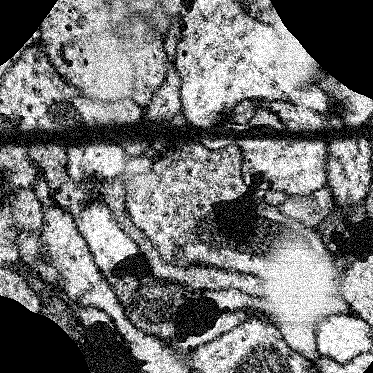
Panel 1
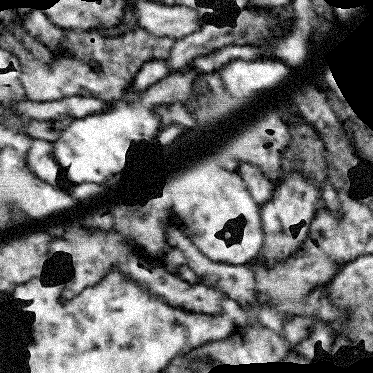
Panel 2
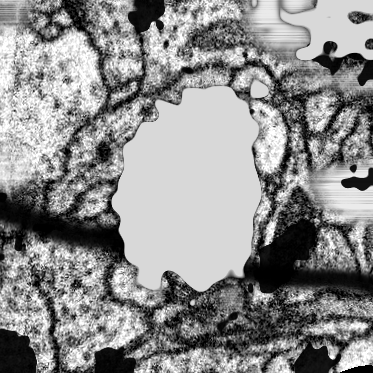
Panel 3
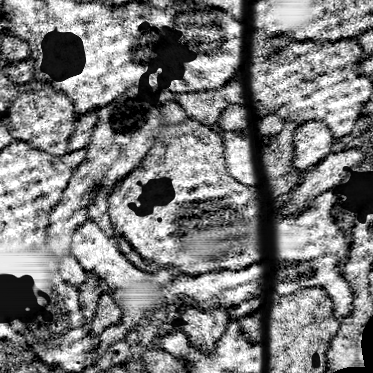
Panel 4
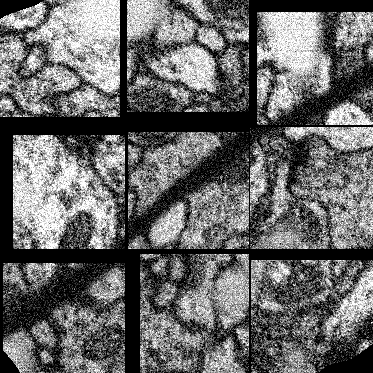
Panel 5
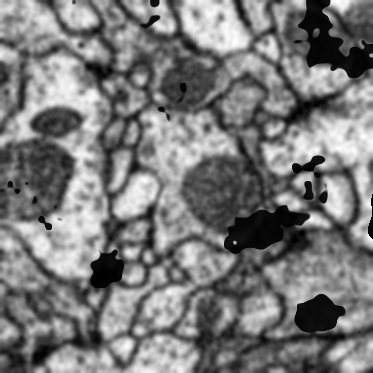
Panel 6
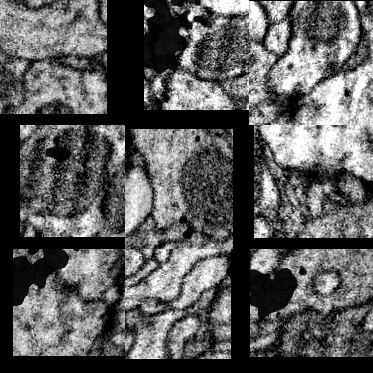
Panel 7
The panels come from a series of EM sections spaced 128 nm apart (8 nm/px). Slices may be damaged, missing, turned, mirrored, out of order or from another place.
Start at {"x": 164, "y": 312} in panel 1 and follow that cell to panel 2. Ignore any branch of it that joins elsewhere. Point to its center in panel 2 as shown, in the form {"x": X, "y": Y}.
{"x": 178, "y": 87}

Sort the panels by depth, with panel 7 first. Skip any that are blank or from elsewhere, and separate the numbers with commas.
7, 6, 5, 4, 3, 2, 1

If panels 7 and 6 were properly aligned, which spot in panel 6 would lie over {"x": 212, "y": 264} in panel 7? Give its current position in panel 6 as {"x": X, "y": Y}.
{"x": 222, "y": 279}

